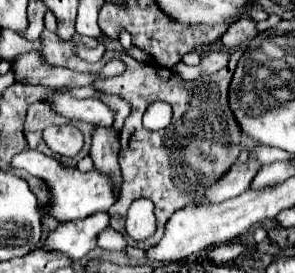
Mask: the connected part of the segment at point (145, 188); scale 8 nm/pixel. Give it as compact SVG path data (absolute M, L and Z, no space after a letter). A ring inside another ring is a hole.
M47 29L41 33L41 41L45 45L41 49L41 55L51 65L63 65L63 67L67 65L69 69L85 73L99 73L99 69L113 57L121 59L127 65L123 75L95 83L97 89L103 89L105 93L117 93L131 103L131 115L125 119L125 125L119 131L119 143L121 143L119 165L123 173L123 185L119 201L109 209L109 215L111 215L111 227L125 237L127 245L149 249L149 245L155 245L161 239L161 233L165 231L165 221L169 221L169 217L177 209L207 203L205 201L207 185L217 181L217 177L225 175L225 171L231 169L231 165L237 161L241 153L243 133L241 127L237 125L237 119L233 117L233 111L229 109L229 81L233 79L235 67L239 63L239 57L243 55L243 50L231 53L229 65L217 71L215 75L205 75L199 77L197 81L181 81L181 77L177 77L177 73L171 69L153 63L139 63L131 55L117 51L105 51L101 61L85 63L71 53L69 43L61 41L57 33L51 33ZM155 99L167 101L173 107L173 121L163 131L147 131L141 125L145 107ZM139 197L151 199L155 203L155 215L157 215L157 231L151 239L145 241L133 241L131 237L127 237L127 233L123 231L123 221L119 221L125 217L129 205Z

